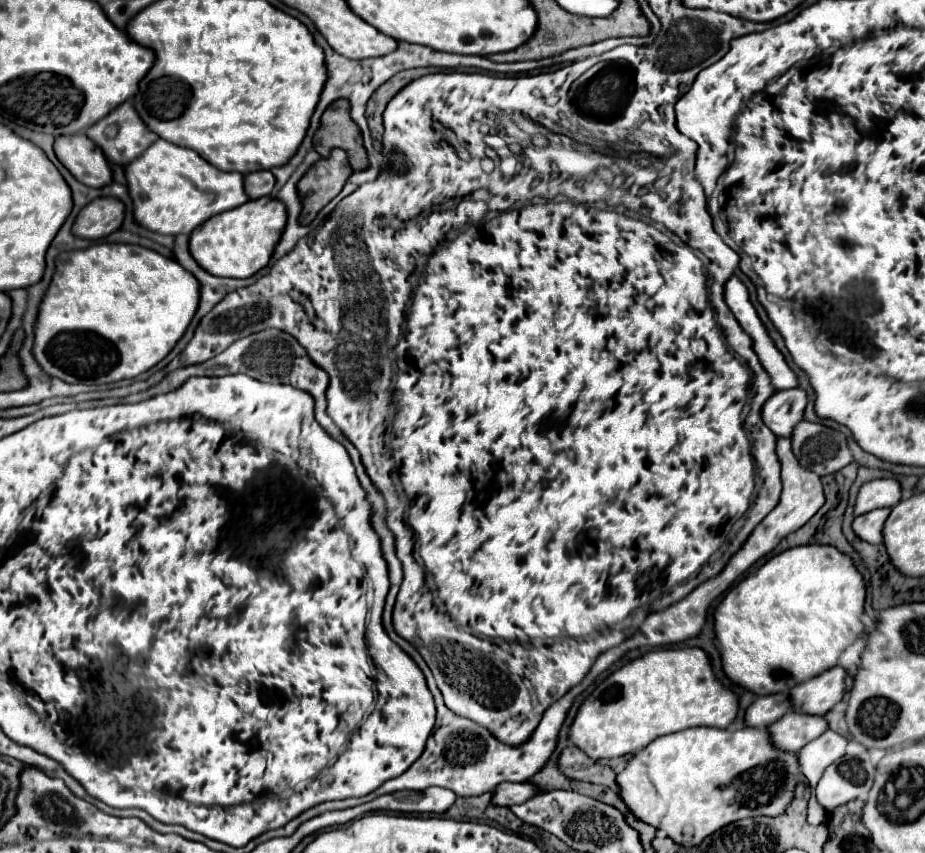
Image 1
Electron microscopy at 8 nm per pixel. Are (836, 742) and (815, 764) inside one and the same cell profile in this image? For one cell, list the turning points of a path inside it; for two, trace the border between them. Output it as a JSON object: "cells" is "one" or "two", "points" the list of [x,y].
{"cells":"one","points":[[827,754]]}

